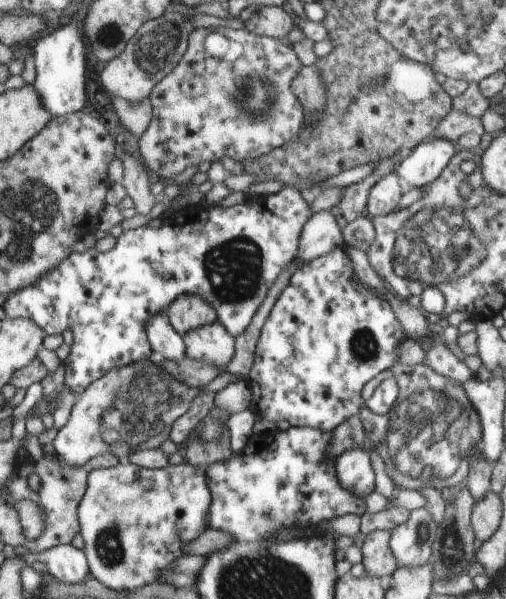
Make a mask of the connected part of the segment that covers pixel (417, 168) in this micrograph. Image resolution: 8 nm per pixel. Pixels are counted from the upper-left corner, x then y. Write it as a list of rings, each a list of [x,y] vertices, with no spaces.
[[[430,137],[405,153],[395,171],[411,187],[422,189],[440,176],[458,149],[458,145],[448,139]]]

